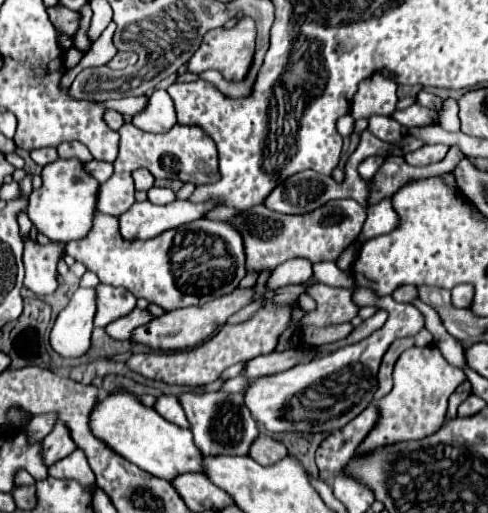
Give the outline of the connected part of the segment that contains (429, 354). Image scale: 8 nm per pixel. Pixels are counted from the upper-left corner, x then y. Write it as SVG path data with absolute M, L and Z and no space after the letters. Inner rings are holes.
M412 346L404 350L394 364L392 392L374 402L380 404L380 424L376 424L376 428L368 434L368 440L364 440L364 446L360 446L358 452L368 452L368 448L376 448L380 444L394 444L396 440L418 440L420 436L436 432L446 418L450 394L464 380L464 372L448 364L438 346Z

